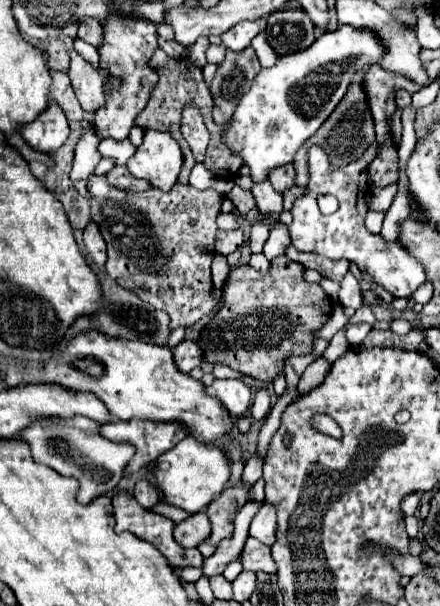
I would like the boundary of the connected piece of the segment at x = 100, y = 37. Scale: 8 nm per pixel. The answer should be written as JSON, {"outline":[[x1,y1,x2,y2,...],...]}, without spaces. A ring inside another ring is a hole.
{"outline":[[88,17,88,19,84,19,84,21,80,23,80,27,78,27,78,37,80,37,82,41,98,47,98,45,104,41,104,27,102,27,100,21]]}

